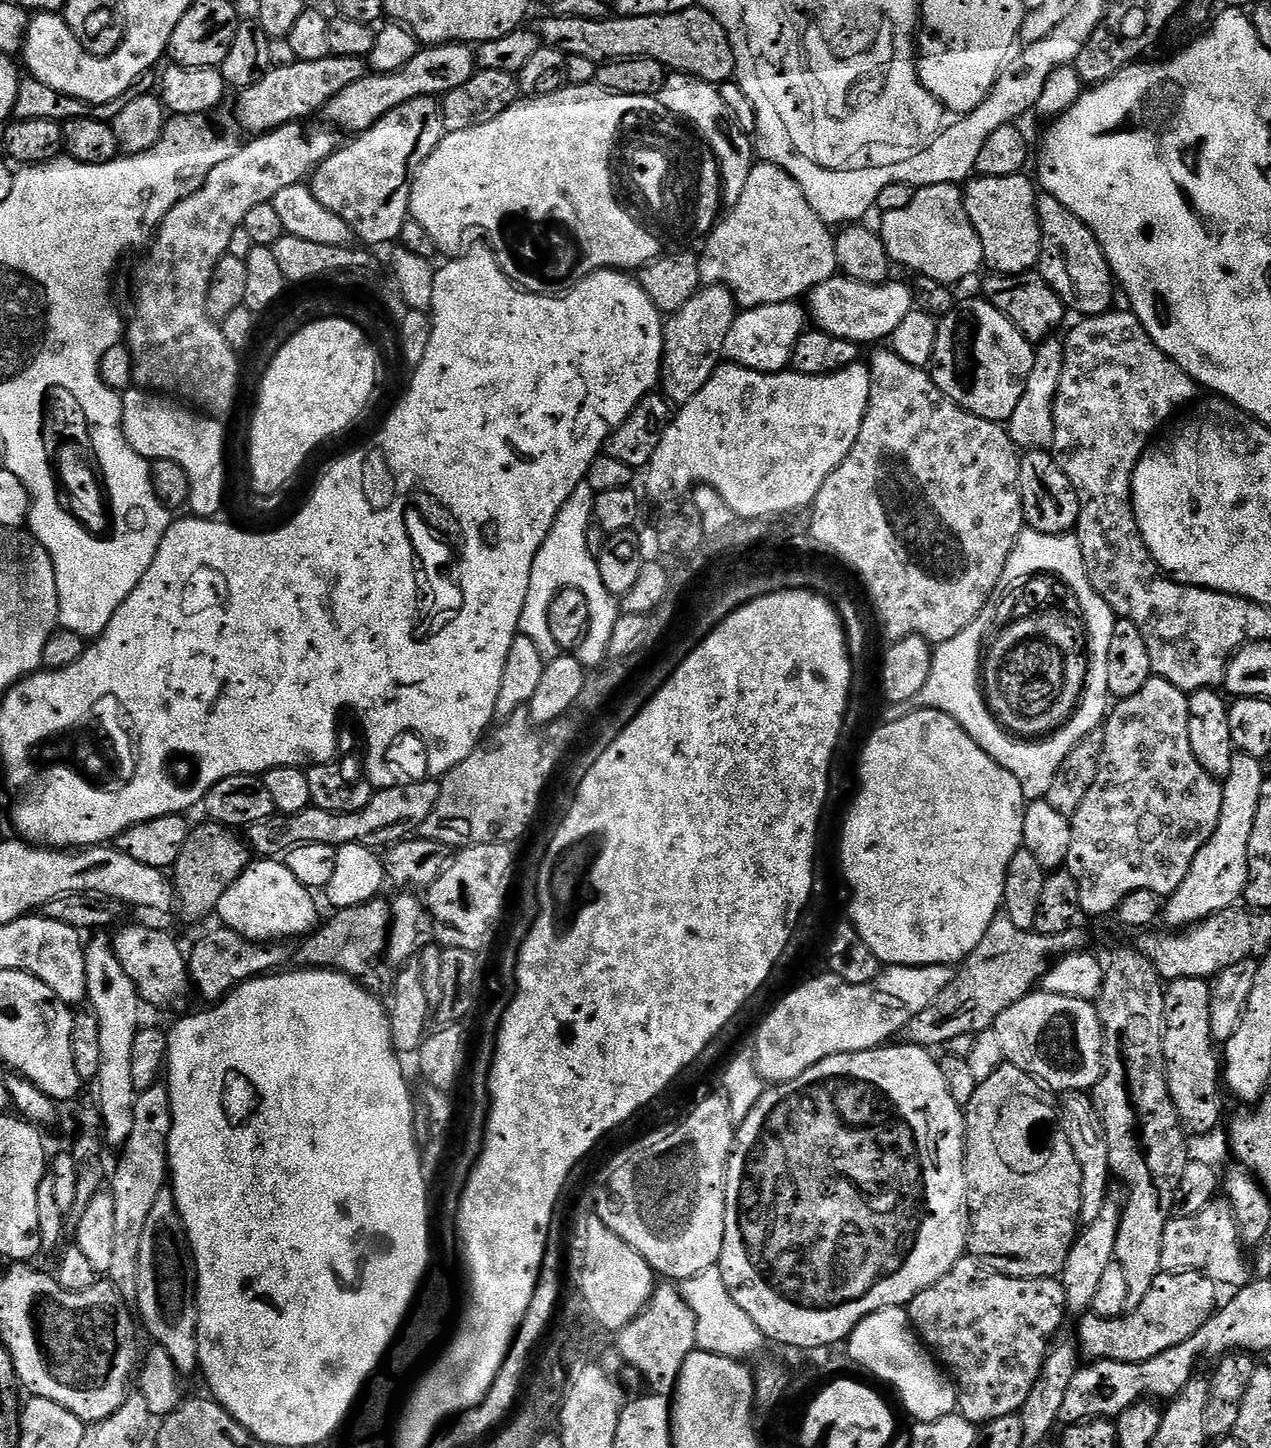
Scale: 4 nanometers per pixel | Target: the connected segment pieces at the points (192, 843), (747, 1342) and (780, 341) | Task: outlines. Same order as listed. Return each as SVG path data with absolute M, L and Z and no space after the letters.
M203 822L191 829L186 846L182 846L182 854L178 854L178 862L171 869L170 879L174 885L174 900L178 912L188 920L204 920L215 913L218 902L226 890L237 878L248 869L250 849L233 829L223 824Z
M708 1269L694 1278L681 1281L680 1289L683 1300L694 1311L696 1346L699 1351L744 1360L766 1344L766 1338L758 1330L754 1320L730 1297L730 1292L720 1279L719 1271Z
M782 302L743 309L734 318L730 334L726 334L724 360L755 372L783 372L791 365L792 351L804 331L806 308L803 303Z

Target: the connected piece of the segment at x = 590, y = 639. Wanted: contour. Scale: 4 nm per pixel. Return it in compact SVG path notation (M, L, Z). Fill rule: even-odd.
M587 482L579 484L566 498L566 506L558 510L558 518L554 518L554 526L550 526L550 534L546 534L546 542L542 542L542 550L534 558L534 566L530 570L530 590L526 594L526 606L522 606L519 635L530 638L534 646L544 655L545 661L553 660L561 655L558 642L550 635L548 611L550 602L554 602L554 594L564 588L582 590L586 594L586 602L590 602L590 624L588 626L587 643L596 644L596 652L601 658L608 656L610 634L614 634L614 626L622 615L621 605L617 597L602 586L602 574L597 557L588 545L588 531L594 526L596 514L596 494Z

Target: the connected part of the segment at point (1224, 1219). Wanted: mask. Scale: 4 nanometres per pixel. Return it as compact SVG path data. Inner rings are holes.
M1217 1198L1198 1214L1176 1216L1168 1221L1168 1230L1162 1242L1161 1269L1166 1272L1203 1272L1217 1285L1232 1284L1233 1289L1243 1288L1250 1279L1248 1260L1242 1243L1242 1233L1227 1199Z

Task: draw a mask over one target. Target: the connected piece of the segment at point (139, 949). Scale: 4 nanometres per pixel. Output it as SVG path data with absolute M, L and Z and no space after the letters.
M144 924L123 928L114 936L112 948L116 952L118 962L122 962L122 970L130 974L134 986L140 992L141 1001L145 1005L153 1004L156 1008L168 1008L171 1004L182 1003L188 992L193 991L185 949L180 949L175 938L160 928L147 928Z

